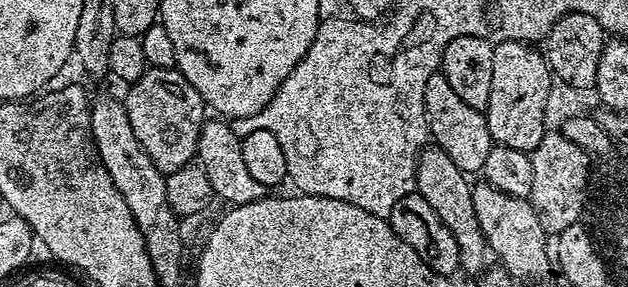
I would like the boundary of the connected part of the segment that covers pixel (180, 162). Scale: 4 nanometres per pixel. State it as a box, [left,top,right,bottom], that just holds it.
[123,67,205,176]

